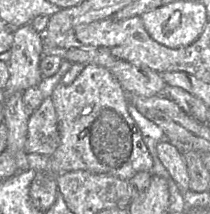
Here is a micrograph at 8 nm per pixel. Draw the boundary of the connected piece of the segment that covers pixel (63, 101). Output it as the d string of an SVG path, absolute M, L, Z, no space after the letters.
M84 64L83 70L70 85L59 83L54 88L51 99L58 119L59 146L49 157L46 172L56 177L70 171L86 170L128 181L138 172L152 171L154 162L139 127L128 111L127 93L109 69Z

